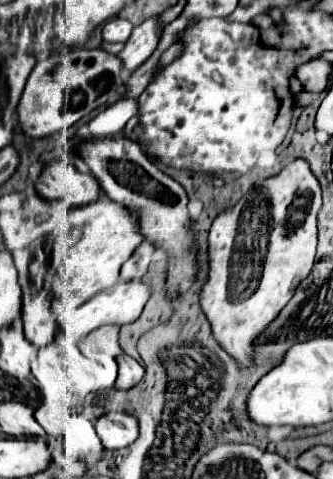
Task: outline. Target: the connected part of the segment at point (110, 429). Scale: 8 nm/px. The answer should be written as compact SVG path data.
M108 411L96 419L94 429L106 449L122 449L136 441L138 421L124 411Z

